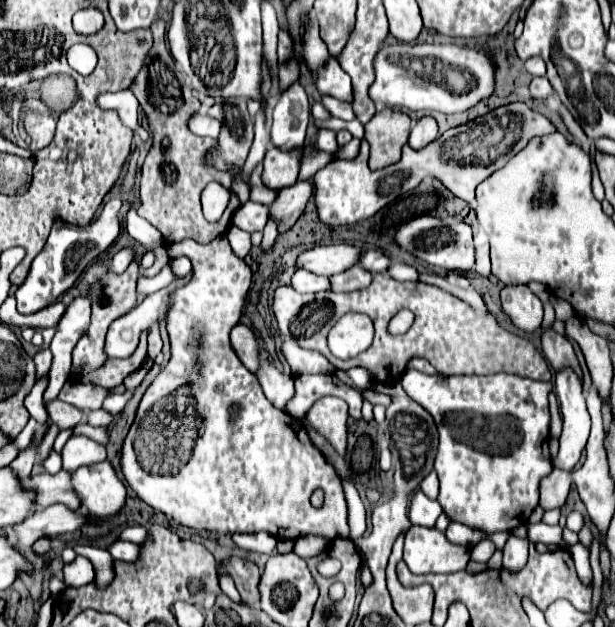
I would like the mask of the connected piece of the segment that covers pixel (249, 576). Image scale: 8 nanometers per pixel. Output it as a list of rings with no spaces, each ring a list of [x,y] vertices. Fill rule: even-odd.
[[[230,557],[228,561],[222,561],[222,571],[230,573],[236,581],[236,589],[246,605],[256,605],[260,603],[258,599],[258,579],[260,579],[260,569],[252,561],[240,559],[240,557]]]

